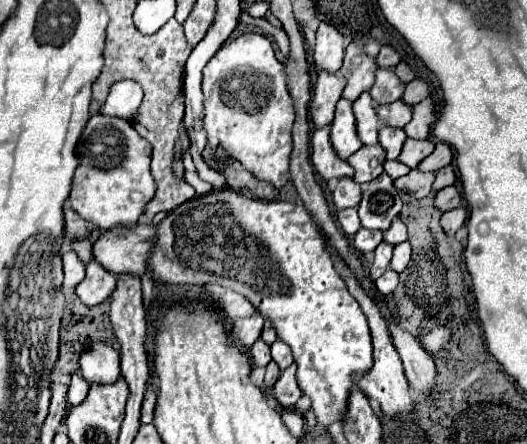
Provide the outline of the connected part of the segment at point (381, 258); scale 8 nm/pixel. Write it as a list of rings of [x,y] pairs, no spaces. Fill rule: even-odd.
[[[386,242],[378,244],[376,250],[374,250],[374,262],[372,262],[372,266],[370,266],[370,274],[368,274],[368,278],[370,278],[372,282],[374,282],[374,280],[388,268],[390,258],[392,258],[392,246],[386,244]]]

